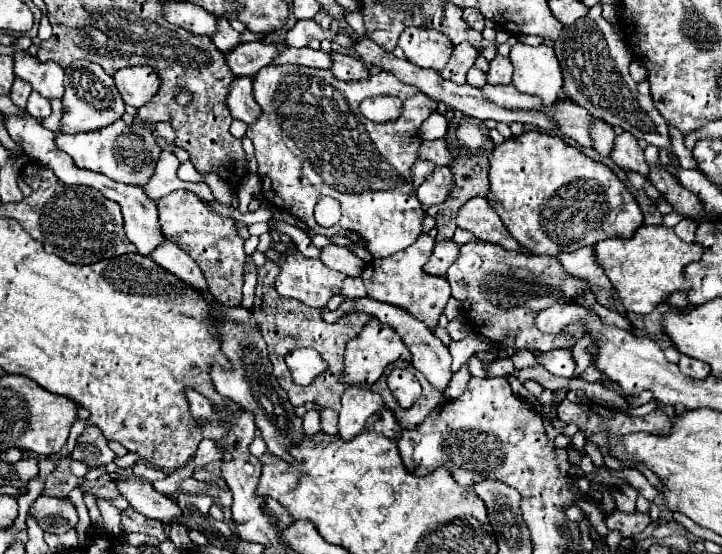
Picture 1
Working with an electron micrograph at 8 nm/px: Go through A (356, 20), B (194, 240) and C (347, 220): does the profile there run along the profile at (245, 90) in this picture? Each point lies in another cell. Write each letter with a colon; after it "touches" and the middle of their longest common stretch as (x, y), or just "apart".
A: apart
B: apart
C: touches (256, 101)

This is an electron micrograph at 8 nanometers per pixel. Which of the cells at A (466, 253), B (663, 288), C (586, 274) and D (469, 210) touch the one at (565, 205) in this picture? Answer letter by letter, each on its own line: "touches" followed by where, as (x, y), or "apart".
A: touches (541, 254)
B: touches (619, 236)
C: touches (574, 249)
D: touches (505, 226)

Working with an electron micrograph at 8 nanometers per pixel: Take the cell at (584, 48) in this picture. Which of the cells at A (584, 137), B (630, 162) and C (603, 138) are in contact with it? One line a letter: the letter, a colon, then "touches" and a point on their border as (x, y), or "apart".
A: touches (582, 106)
B: touches (631, 134)
C: touches (604, 121)

